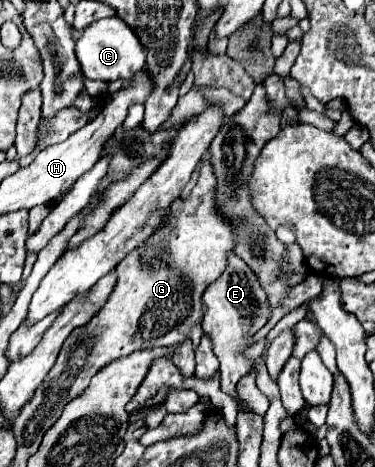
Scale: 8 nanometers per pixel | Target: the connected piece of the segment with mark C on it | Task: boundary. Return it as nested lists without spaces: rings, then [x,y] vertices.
[[[118,16],[90,24],[90,28],[86,28],[76,40],[76,56],[82,64],[84,76],[102,82],[128,80],[134,76],[134,72],[138,72],[146,64],[146,48],[142,46],[140,38],[134,34],[134,30]]]

